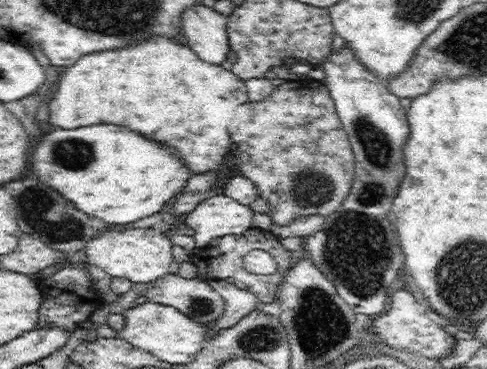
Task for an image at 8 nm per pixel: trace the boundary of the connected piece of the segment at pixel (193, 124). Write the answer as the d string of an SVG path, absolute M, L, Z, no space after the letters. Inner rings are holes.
M154 37L146 45L124 51L104 51L84 55L76 65L60 74L58 92L49 103L50 123L62 129L76 129L96 123L124 125L148 139L168 145L194 174L205 174L222 167L230 149L230 123L237 109L249 102L245 81L232 71L202 61L183 40Z

